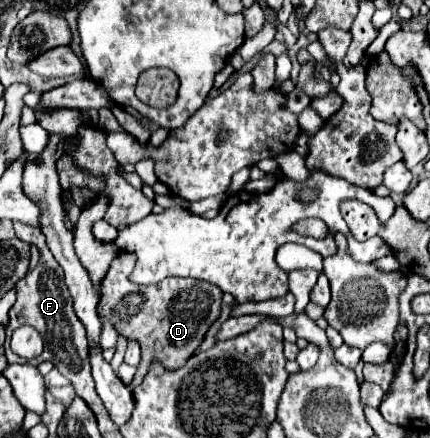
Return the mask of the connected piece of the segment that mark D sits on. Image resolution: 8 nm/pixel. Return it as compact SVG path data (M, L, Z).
M135 253L119 255L111 263L101 283L103 315L113 323L113 327L121 337L137 339L143 351L141 363L137 367L133 381L129 383L129 389L135 389L143 381L151 359L159 359L165 365L165 369L183 367L185 361L203 343L209 327L219 319L223 297L221 289L217 289L213 283L205 283L199 279L167 277L163 279L163 283L157 285L137 285L129 279L136 260Z

